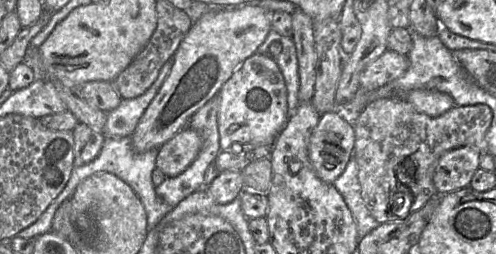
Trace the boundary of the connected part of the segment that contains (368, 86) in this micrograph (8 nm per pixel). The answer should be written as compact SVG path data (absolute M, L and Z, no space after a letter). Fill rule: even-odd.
M386 50L378 59L369 64L360 77L360 89L374 91L401 77L409 66L407 55Z

